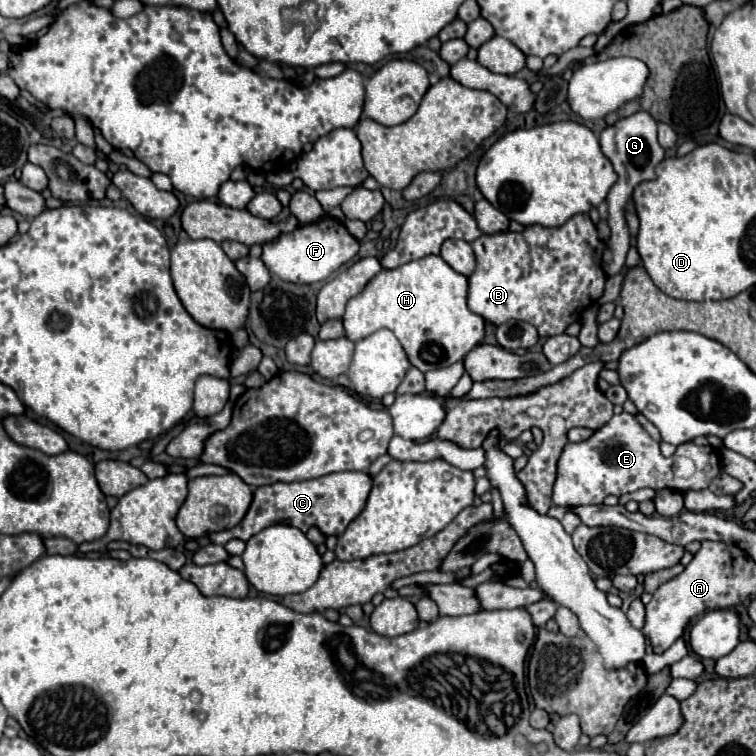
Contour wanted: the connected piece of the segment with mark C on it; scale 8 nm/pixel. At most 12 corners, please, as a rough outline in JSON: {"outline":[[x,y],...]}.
{"outline":[[334,472],[254,490],[222,546],[278,522],[342,536],[364,510],[372,476]]}

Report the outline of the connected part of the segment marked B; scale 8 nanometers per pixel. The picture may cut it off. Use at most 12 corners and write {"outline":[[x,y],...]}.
{"outline":[[588,214],[472,242],[468,308],[562,334],[604,292]]}

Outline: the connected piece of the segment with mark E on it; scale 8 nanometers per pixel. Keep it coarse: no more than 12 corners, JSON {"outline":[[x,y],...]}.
{"outline":[[628,412],[558,458],[552,502],[602,504],[638,488],[702,490],[722,466],[680,444],[696,474],[676,478]]}

